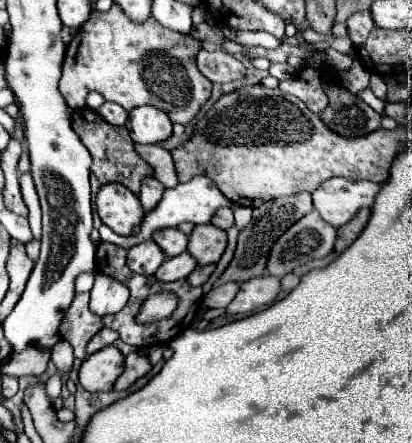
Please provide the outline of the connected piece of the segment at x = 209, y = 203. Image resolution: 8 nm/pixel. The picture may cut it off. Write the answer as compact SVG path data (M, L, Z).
M196 175L196 177L190 179L188 183L178 183L174 189L166 189L166 191L164 191L164 197L160 199L160 203L158 203L150 213L146 213L138 235L128 237L119 236L113 231L110 231L106 225L100 225L100 229L98 229L98 231L100 231L100 241L108 241L108 243L114 243L114 245L120 245L120 247L130 249L130 247L138 245L140 241L150 239L154 231L164 229L164 227L178 227L178 225L184 223L184 221L194 223L194 225L210 223L212 215L214 215L220 207L226 207L226 205L230 207L232 203L222 195L222 191L216 187L216 183L214 183L212 179L208 179L206 175Z

